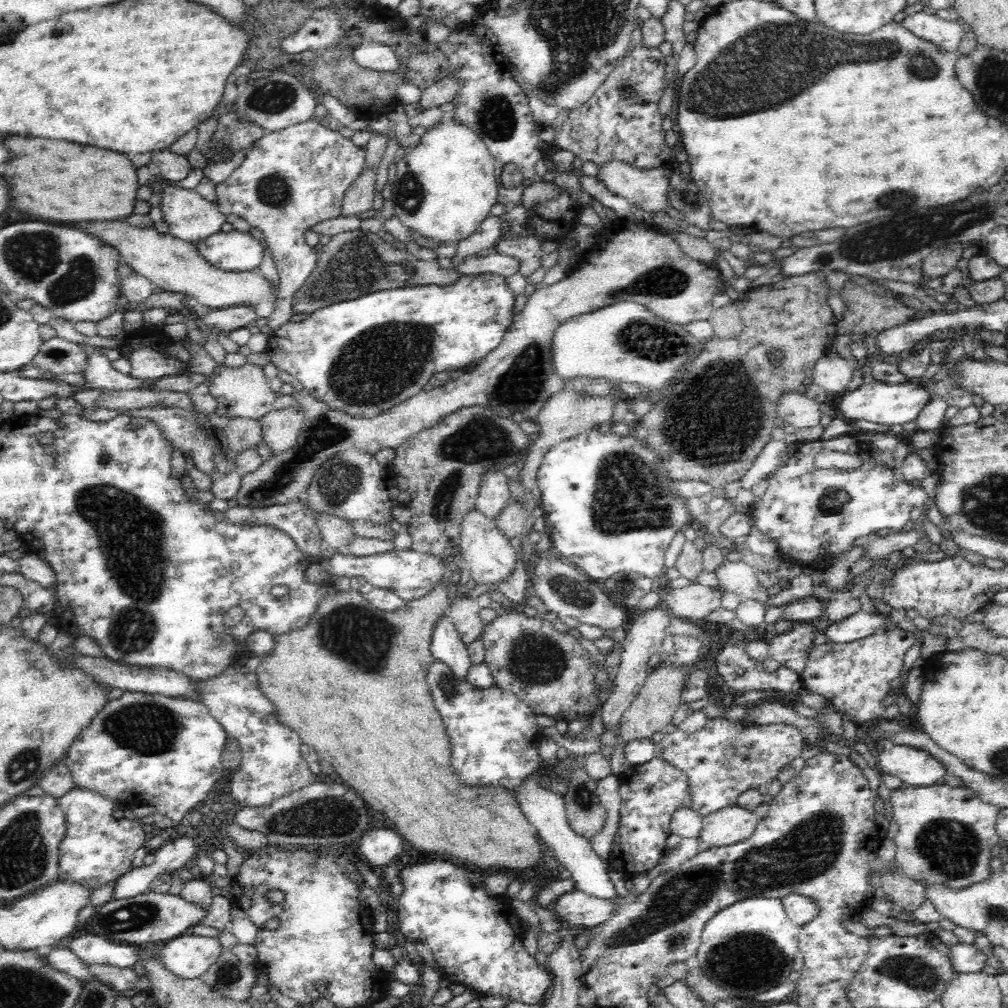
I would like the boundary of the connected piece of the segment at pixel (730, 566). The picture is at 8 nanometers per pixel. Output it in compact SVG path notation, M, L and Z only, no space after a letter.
M724 558L724 562L714 568L714 574L718 576L718 582L724 592L736 592L742 600L758 600L766 604L770 598L768 588L762 586L758 580L758 572L742 560L730 562Z

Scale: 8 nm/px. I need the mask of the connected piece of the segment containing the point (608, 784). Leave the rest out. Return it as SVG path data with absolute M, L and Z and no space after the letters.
M606 778L606 780L600 780L598 782L598 792L602 794L602 806L610 812L610 816L614 818L608 826L606 826L606 830L598 836L598 838L594 838L592 840L592 844L594 844L594 850L596 850L596 854L600 856L600 858L604 858L604 860L610 860L610 856L612 856L612 850L614 850L614 840L616 840L616 828L620 826L618 824L618 812L620 812L620 808L622 808L622 796L620 796L620 780L618 778Z

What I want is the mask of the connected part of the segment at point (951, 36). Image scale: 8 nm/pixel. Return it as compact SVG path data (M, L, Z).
M924 12L906 16L902 20L902 28L906 28L910 34L924 38L926 42L934 42L938 48L942 48L942 52L956 52L956 54L968 30L960 20L950 22L950 20L942 20L938 16L930 16Z

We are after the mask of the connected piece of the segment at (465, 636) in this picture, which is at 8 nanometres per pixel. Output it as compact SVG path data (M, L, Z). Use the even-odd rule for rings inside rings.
M472 598L454 600L450 610L450 620L454 622L460 638L470 646L472 642L478 642L486 630L486 624L480 620L480 606Z

